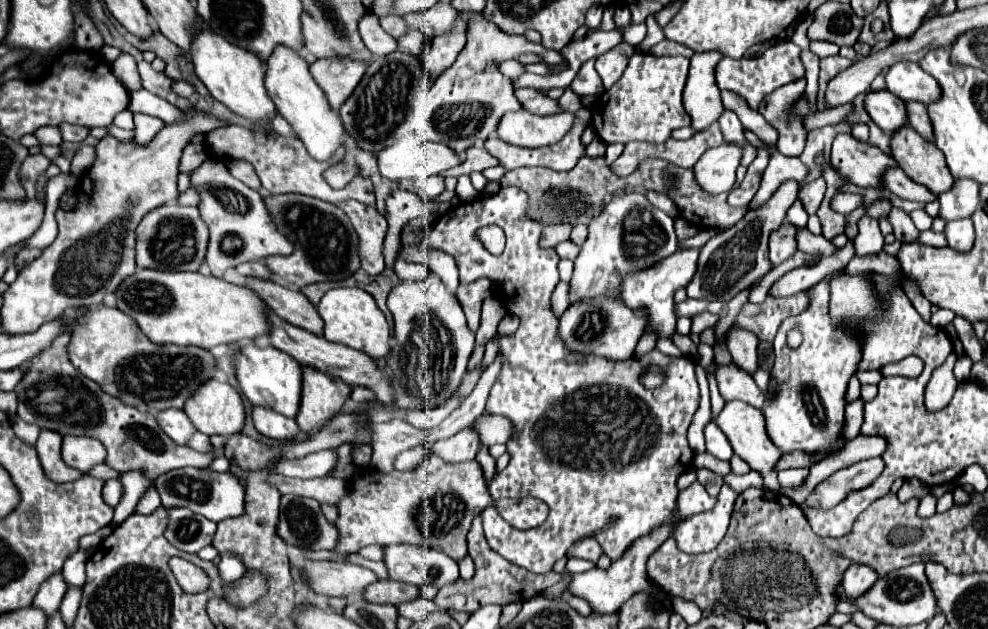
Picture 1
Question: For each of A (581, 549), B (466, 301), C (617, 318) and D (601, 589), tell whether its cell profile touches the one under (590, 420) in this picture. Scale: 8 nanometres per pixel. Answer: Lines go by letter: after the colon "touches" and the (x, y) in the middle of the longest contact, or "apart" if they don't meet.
A: touches (600, 545)
B: touches (480, 277)
C: touches (603, 357)
D: touches (638, 539)

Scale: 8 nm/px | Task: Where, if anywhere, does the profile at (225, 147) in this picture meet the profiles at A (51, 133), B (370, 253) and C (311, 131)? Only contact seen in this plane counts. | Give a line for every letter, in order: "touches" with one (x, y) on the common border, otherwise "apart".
A: apart
B: touches (357, 201)
C: touches (309, 153)

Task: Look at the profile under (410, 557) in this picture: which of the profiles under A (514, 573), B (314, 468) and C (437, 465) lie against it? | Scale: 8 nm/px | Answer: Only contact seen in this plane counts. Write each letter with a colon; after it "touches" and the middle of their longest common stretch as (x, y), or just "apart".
A: touches (449, 584)
B: apart
C: touches (446, 554)

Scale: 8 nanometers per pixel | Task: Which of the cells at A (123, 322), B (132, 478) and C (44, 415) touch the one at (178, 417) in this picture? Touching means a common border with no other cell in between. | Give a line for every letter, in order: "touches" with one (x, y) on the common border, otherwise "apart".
A: touches (168, 409)
B: apart
C: touches (166, 433)

